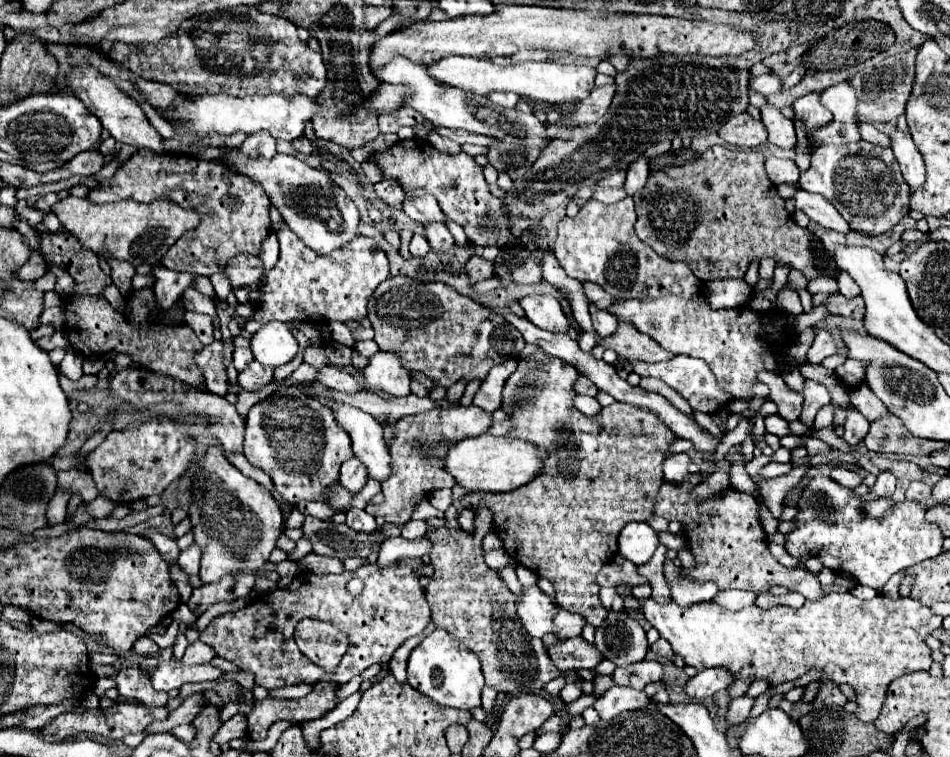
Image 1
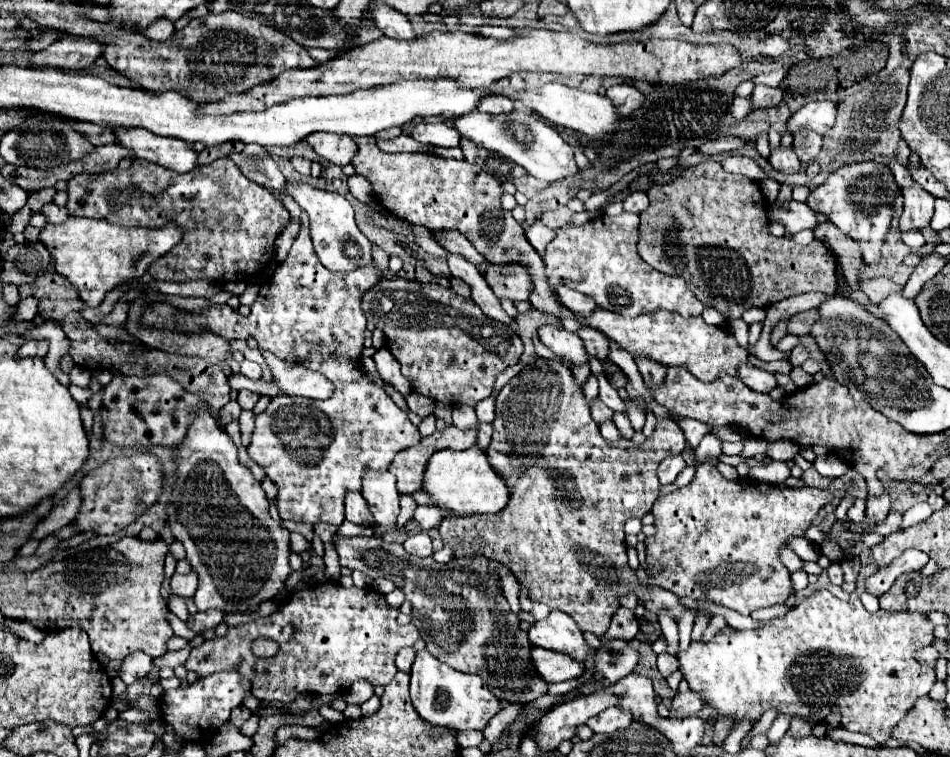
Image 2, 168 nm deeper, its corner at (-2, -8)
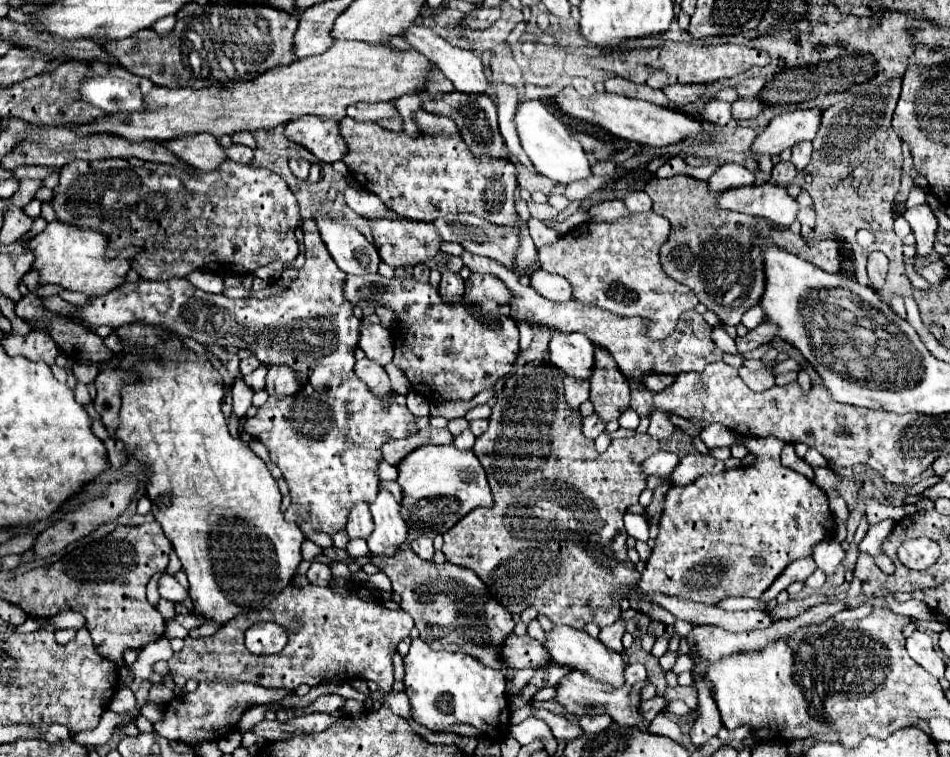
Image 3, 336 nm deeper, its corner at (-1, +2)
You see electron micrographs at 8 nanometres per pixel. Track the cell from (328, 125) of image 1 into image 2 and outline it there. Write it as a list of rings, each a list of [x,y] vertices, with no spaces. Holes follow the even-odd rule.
[[[315,133],[315,135],[307,135],[305,141],[315,149],[319,157],[337,165],[349,165],[357,153],[357,145],[349,135]]]

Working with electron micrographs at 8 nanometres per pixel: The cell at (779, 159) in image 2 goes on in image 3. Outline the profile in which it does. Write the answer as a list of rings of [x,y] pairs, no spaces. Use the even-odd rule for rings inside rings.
[[[780,161],[780,163],[774,165],[774,169],[772,169],[772,181],[774,181],[776,185],[786,187],[794,177],[796,177],[796,171],[794,171],[794,165],[792,165],[790,161],[788,161],[788,163]]]

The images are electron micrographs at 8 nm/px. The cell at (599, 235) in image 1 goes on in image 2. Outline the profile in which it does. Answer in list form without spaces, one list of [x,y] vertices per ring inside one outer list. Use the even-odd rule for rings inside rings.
[[[621,213],[615,217],[599,215],[583,225],[563,225],[557,237],[545,249],[545,273],[549,283],[567,285],[585,295],[591,295],[601,309],[627,317],[637,317],[657,309],[675,311],[683,317],[701,315],[703,303],[695,299],[695,293],[683,277],[661,273],[639,257],[637,235],[637,213]]]

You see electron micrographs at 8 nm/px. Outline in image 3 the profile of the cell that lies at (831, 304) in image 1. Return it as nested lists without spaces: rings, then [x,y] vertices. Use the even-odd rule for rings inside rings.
[[[760,323],[756,329],[748,331],[744,337],[736,337],[736,347],[738,347],[738,353],[746,353],[746,351],[754,351],[756,347],[764,345],[764,343],[770,343],[774,339],[774,331],[776,325],[770,325],[770,323]]]

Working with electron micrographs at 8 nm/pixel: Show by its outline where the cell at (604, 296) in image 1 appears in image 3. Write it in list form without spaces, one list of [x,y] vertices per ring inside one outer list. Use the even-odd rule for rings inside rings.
[[[536,269],[532,273],[530,285],[534,287],[534,291],[538,291],[542,297],[550,301],[570,301],[572,299],[570,283],[560,275],[546,273],[544,269]]]

